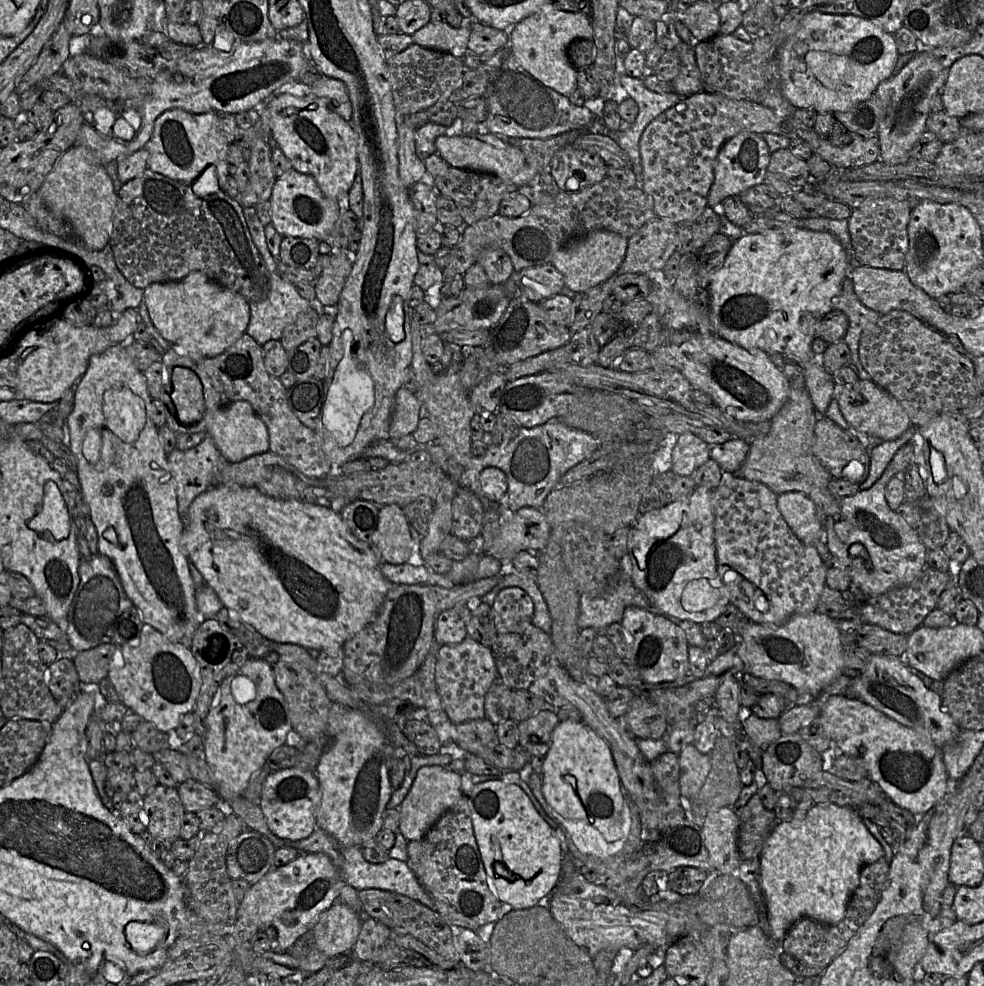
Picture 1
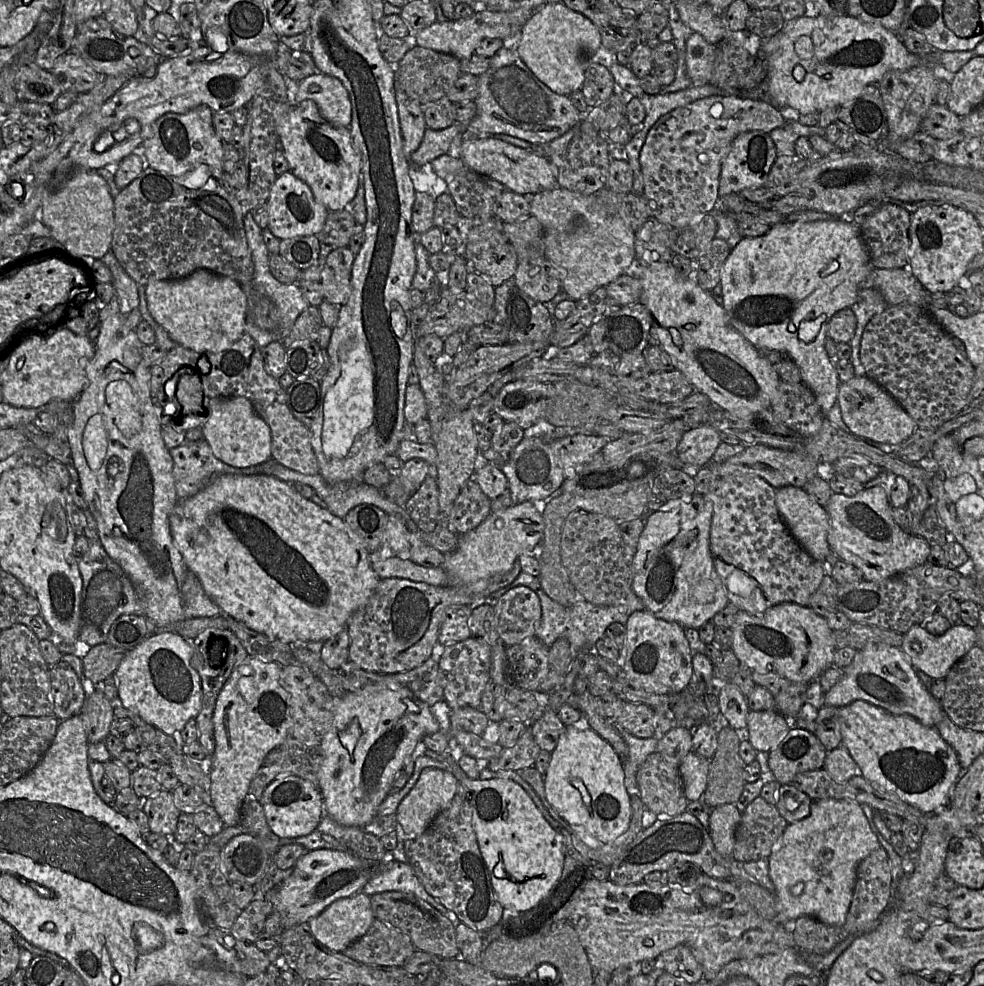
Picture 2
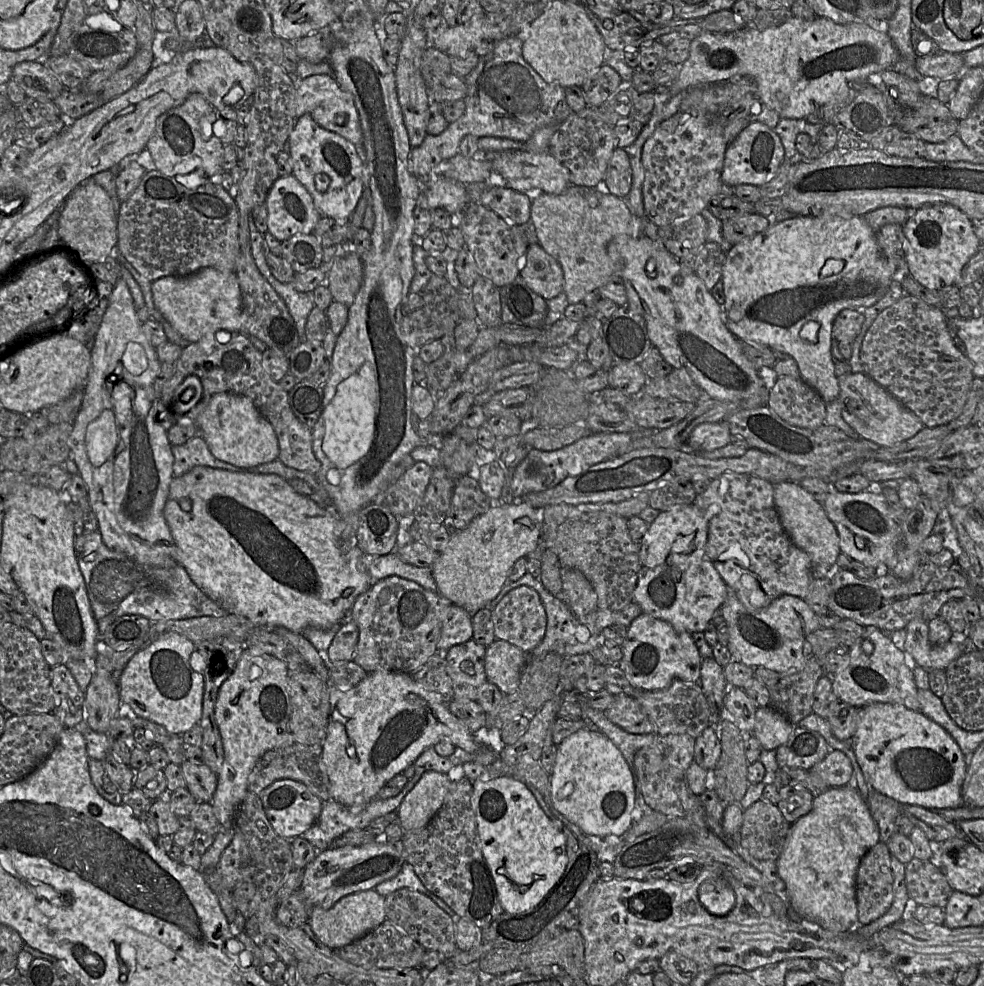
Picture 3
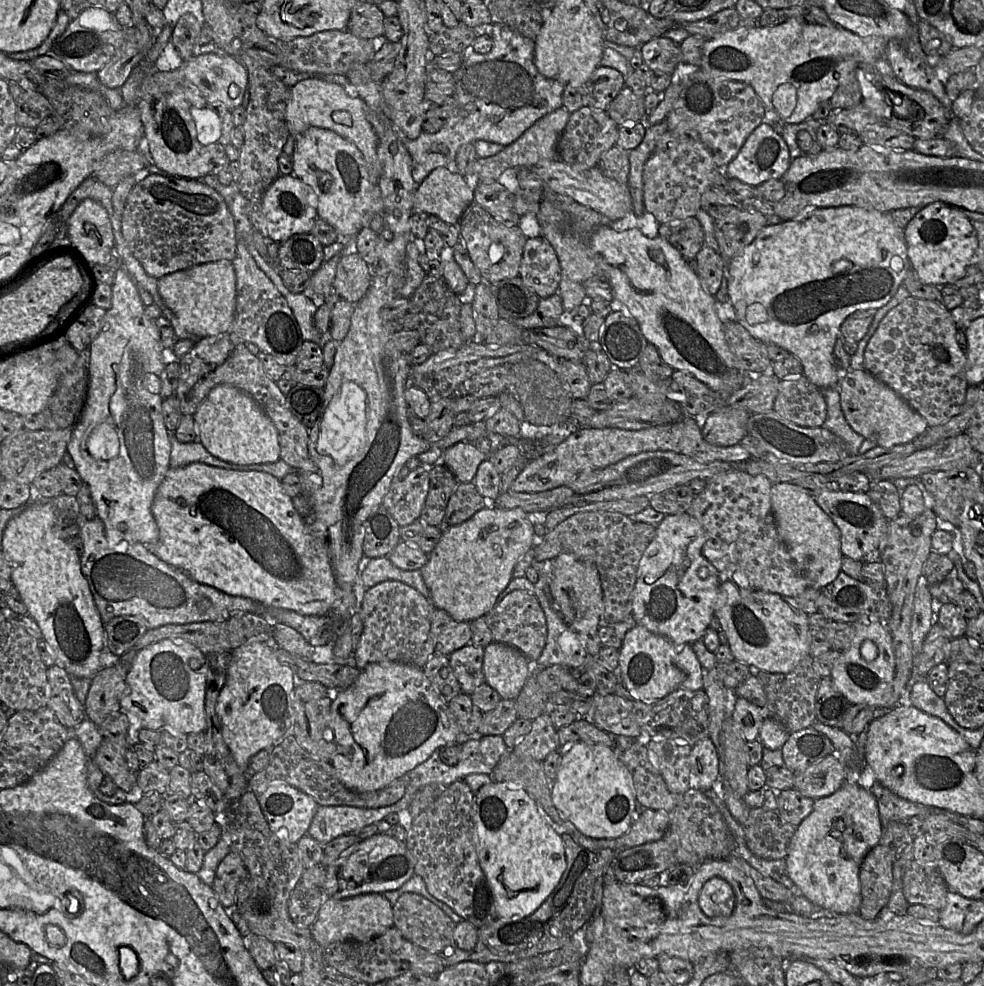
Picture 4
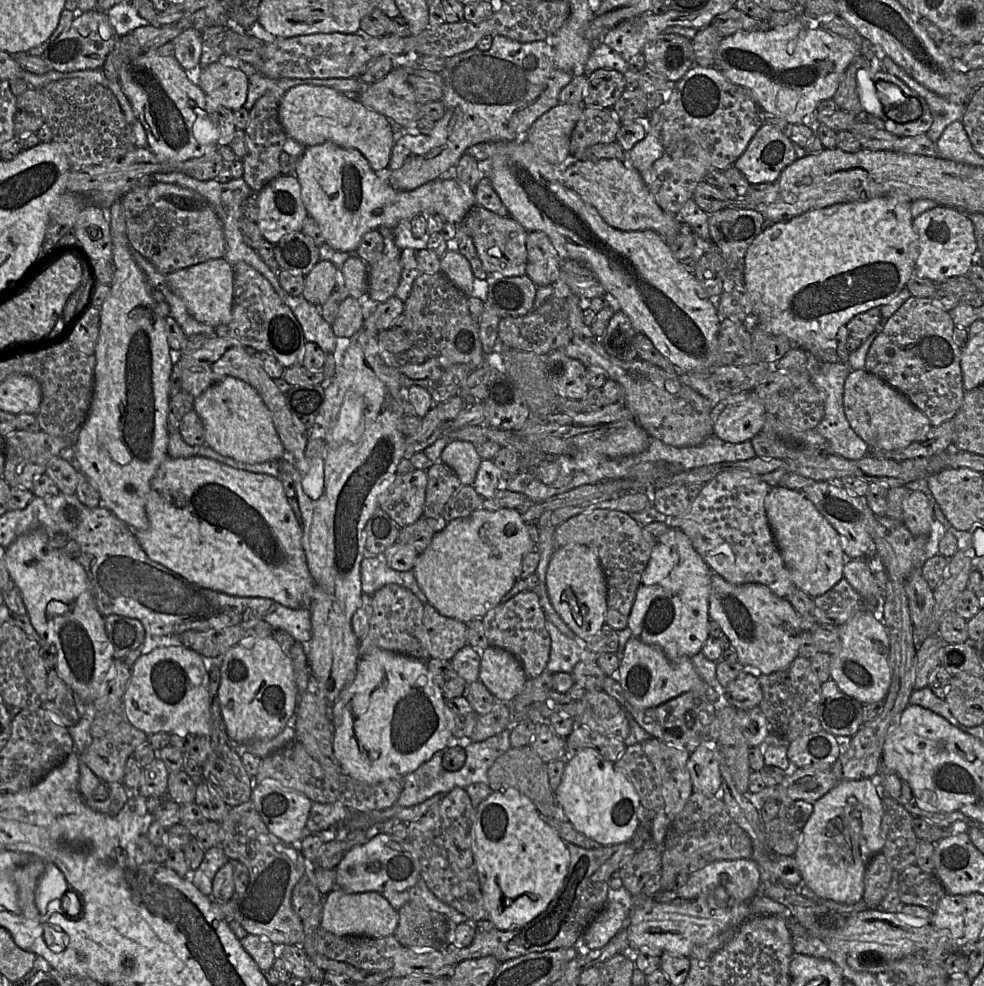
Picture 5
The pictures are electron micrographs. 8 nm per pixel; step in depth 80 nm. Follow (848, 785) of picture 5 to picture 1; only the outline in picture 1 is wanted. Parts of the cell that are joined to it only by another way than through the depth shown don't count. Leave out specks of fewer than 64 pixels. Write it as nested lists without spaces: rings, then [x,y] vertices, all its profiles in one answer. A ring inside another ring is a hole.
[[[813,804],[803,818],[779,821],[759,856],[769,938],[782,942],[789,928],[802,918],[823,924],[840,922],[859,884],[861,869],[884,856],[882,846],[851,806]]]

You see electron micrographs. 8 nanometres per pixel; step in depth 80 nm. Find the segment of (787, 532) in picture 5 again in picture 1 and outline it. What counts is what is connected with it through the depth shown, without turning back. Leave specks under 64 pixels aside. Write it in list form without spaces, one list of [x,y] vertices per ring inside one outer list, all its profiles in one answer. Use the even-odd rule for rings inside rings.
[[[797,491],[779,494],[777,506],[790,529],[804,543],[814,545],[824,537],[816,506],[808,495]]]

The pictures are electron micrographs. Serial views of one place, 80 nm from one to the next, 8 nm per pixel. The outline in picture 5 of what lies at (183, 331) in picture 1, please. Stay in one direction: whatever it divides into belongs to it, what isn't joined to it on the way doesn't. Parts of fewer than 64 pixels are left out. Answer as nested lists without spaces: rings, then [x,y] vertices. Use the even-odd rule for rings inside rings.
[[[211,259],[179,269],[166,276],[169,288],[184,302],[189,314],[198,322],[214,328],[231,319],[234,288],[234,270],[225,259]]]

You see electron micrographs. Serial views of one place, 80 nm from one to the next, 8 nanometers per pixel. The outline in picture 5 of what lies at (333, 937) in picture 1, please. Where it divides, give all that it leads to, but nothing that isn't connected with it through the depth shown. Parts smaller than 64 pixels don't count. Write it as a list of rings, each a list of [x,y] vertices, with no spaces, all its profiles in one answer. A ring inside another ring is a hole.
[[[335,888],[323,896],[320,927],[338,936],[385,937],[394,935],[398,924],[398,913],[378,892],[349,894]]]

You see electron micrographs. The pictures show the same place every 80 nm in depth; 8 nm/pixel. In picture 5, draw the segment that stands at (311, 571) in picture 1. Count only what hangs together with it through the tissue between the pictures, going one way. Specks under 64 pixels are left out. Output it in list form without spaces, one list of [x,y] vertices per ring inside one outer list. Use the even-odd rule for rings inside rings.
[[[201,456],[178,459],[166,457],[151,480],[149,492],[146,496],[145,509],[149,527],[144,531],[133,531],[134,536],[152,561],[165,566],[187,581],[230,596],[271,599],[291,609],[307,607],[313,599],[315,582],[309,571],[303,548],[303,527],[297,521],[278,477],[238,470]]]

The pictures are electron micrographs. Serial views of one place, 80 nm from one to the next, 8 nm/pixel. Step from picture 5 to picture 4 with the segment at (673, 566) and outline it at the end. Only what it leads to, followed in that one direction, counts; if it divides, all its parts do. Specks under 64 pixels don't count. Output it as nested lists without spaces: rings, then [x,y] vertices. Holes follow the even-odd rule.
[[[689,513],[665,515],[657,525],[653,540],[646,547],[638,568],[638,579],[633,591],[632,616],[637,624],[675,644],[693,644],[703,639],[715,615],[720,576],[716,568],[703,556],[705,531],[700,522]]]

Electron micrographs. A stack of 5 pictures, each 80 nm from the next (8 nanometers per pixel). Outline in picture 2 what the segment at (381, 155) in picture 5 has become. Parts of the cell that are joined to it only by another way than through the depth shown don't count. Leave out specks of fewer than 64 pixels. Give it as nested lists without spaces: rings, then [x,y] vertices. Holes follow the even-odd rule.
[[[317,72],[299,83],[295,96],[297,105],[304,100],[313,100],[321,116],[338,127],[349,127],[352,119],[352,105],[348,91],[337,78]]]

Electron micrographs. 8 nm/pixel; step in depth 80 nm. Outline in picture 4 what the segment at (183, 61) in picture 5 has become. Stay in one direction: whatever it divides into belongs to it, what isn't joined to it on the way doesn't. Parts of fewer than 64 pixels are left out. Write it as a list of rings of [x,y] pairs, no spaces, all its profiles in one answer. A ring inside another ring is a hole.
[[[191,13],[182,15],[173,27],[170,42],[183,60],[198,54],[198,37],[202,28],[200,19]]]

